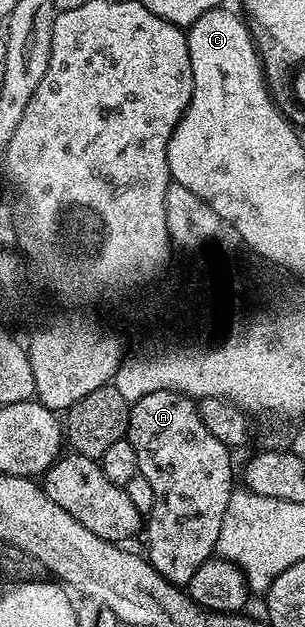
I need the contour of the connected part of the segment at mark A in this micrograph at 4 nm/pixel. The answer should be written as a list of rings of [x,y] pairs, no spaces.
[[[168,390],[144,394],[144,398],[133,401],[128,438],[132,442],[132,450],[136,450],[138,474],[148,478],[155,495],[155,505],[144,524],[144,537],[150,547],[150,565],[168,582],[189,585],[192,574],[196,574],[196,570],[215,555],[224,510],[228,510],[228,498],[236,490],[234,468],[230,465],[231,449],[220,442],[220,438],[214,437],[208,426],[204,426],[198,405],[191,397]]]

